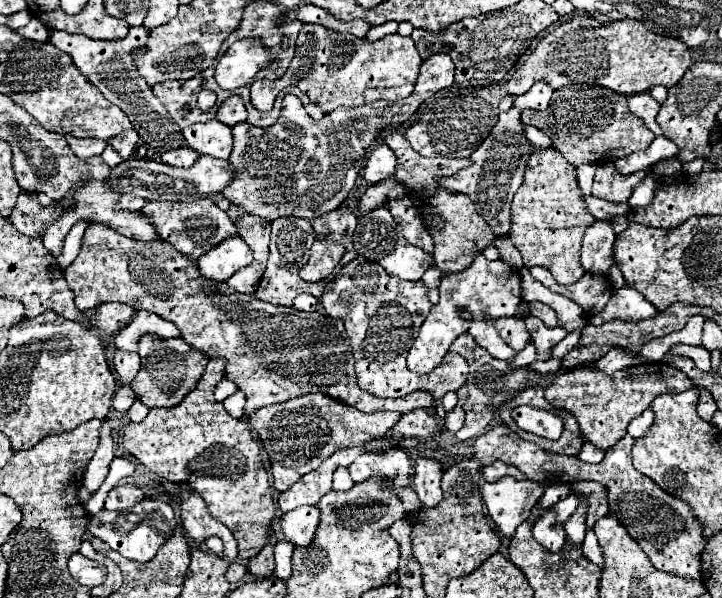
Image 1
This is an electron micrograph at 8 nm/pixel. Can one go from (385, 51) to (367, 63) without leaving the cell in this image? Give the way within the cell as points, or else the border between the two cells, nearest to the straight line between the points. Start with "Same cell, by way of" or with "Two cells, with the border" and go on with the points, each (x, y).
Same cell, by way of (372, 67)

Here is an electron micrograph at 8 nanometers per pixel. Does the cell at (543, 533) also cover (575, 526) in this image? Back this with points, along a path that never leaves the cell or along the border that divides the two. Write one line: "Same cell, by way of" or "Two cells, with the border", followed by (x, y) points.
Two cells, with the border (567, 542), (563, 524), (565, 523), (565, 520), (568, 520), (569, 516), (572, 516), (573, 512), (575, 512), (575, 510), (578, 508), (578, 495)

